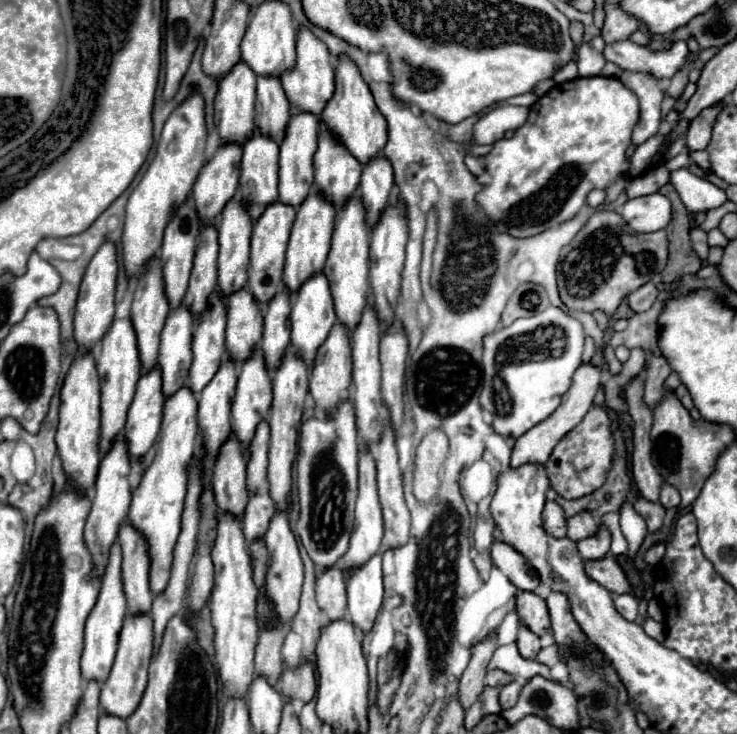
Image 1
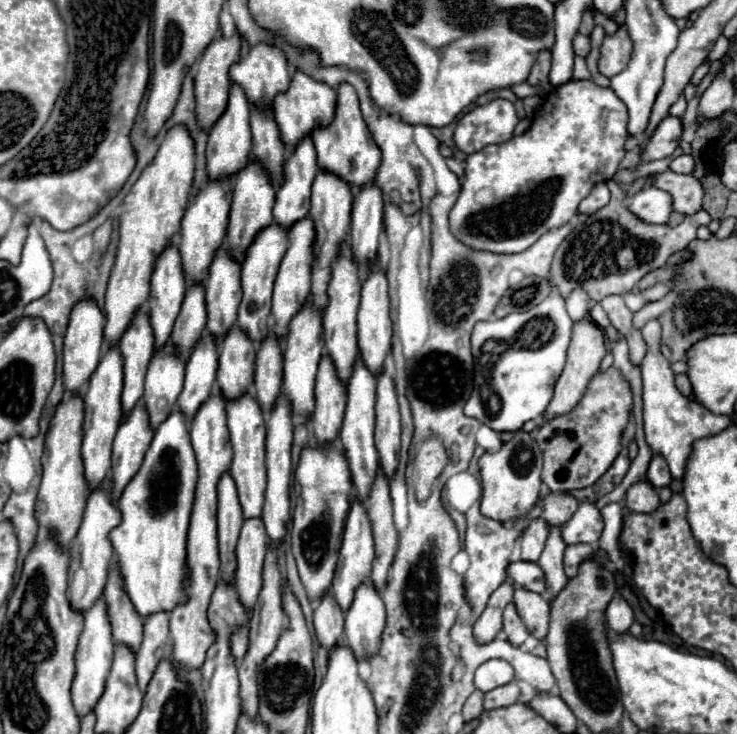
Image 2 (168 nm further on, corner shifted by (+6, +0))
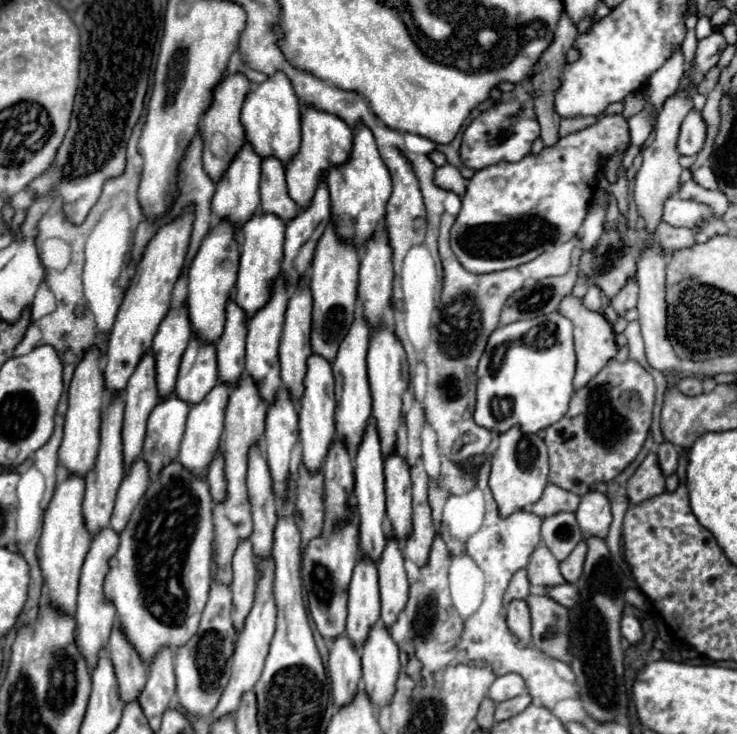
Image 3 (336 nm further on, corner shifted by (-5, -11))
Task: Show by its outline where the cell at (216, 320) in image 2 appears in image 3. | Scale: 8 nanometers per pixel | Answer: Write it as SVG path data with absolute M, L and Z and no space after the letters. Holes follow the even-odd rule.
M228 299L224 333L216 343L218 379L228 385L234 385L244 373L244 335L248 331L246 321L246 311L234 299Z

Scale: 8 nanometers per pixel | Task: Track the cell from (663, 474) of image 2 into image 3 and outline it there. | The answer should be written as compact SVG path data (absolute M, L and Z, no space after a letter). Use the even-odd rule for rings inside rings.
M662 443L658 447L658 461L660 461L660 469L664 471L664 475L672 475L676 473L676 467L678 467L678 449L672 445L672 443Z

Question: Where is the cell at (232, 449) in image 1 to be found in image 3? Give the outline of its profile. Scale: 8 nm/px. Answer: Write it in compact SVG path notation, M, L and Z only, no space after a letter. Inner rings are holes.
M242 539L232 557L232 621L236 631L244 627L244 619L252 609L254 603L254 585L256 585L256 567L254 567L254 553L250 539Z

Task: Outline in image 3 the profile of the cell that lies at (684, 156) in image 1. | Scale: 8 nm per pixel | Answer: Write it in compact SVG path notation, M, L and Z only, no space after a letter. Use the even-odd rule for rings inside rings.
M708 165L696 169L696 171L692 173L692 179L694 179L698 185L706 187L706 189L716 189L716 187L718 187L716 177L714 177L714 171L712 171Z

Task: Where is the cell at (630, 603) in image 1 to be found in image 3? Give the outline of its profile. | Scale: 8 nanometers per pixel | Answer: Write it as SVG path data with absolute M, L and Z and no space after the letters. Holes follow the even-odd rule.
M624 615L624 617L622 617L622 637L628 639L632 645L642 639L640 621L638 621L634 615Z

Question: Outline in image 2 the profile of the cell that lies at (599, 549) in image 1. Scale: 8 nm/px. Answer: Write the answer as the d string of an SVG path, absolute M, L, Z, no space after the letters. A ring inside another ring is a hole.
M581 500L575 514L569 518L569 522L563 524L565 544L577 544L577 542L597 544L601 532L603 532L601 512L589 500Z

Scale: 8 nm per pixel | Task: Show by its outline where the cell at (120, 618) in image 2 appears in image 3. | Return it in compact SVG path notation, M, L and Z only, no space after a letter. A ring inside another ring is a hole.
M120 623L112 629L110 641L108 641L108 651L114 663L114 671L120 683L120 697L122 701L132 701L138 699L140 691L144 689L148 667L144 667L144 659L132 651L132 643L124 639L124 631L120 631Z

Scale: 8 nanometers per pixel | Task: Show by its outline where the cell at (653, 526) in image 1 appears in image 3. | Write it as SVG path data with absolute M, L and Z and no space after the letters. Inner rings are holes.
M650 453L642 465L636 469L636 473L630 477L630 487L628 487L628 499L636 505L642 501L648 501L656 495L662 495L666 491L664 485L666 477L660 471L658 459L654 453Z

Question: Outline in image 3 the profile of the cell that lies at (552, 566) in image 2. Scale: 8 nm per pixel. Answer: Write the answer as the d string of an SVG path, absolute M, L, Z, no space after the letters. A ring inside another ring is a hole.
M558 513L542 523L542 541L558 561L564 561L580 539L580 527L574 513Z

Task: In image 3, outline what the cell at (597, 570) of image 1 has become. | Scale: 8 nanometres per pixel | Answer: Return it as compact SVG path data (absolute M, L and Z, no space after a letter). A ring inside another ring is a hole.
M582 541L566 561L560 563L560 571L562 571L562 577L568 581L568 583L576 583L578 577L582 575L582 567L584 567L584 559L586 559L586 543Z

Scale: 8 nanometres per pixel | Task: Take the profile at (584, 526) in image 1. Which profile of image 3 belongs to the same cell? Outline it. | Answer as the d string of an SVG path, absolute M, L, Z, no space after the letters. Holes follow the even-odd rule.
M548 483L548 487L544 489L544 495L538 503L534 503L530 507L530 511L542 519L546 517L552 517L560 511L568 511L568 513L576 513L576 507L580 505L580 497L570 493L570 491L564 491L552 483Z

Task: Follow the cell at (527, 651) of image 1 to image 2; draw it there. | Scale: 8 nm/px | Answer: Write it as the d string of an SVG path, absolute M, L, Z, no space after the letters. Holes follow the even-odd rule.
M507 604L505 610L503 610L503 632L507 634L507 640L511 644L517 644L517 646L523 644L529 636L529 630L521 622L521 618L515 610L515 604Z

